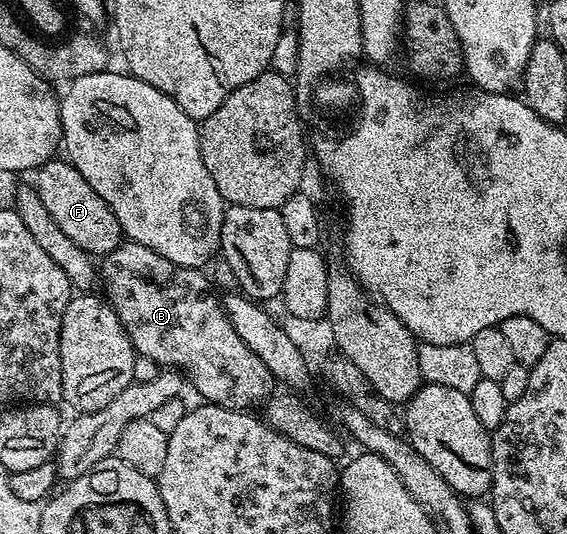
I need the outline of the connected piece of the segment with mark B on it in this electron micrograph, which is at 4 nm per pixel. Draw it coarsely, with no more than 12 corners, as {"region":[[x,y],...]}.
{"region":[[126,240],[100,286],[135,355],[249,411],[276,379],[201,269]]}

